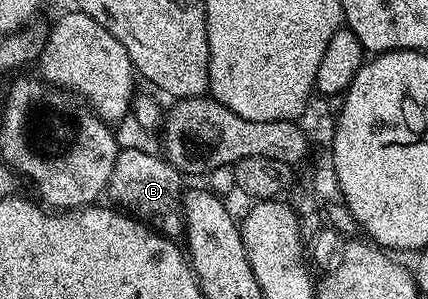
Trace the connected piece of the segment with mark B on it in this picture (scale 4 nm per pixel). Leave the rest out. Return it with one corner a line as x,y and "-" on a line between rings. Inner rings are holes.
123,146
116,157
112,177
108,181
105,194
109,202
125,214
154,228
167,239
177,240
184,231
182,217
183,176
161,154
141,151
138,147

